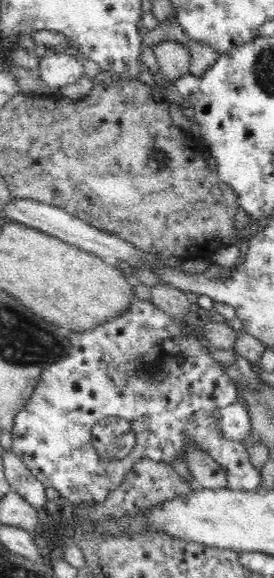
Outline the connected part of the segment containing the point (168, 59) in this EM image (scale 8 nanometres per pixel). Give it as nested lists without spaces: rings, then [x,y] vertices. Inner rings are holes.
[[[167,40],[152,46],[162,69],[163,84],[174,84],[177,78],[189,74],[191,54],[181,42]]]

